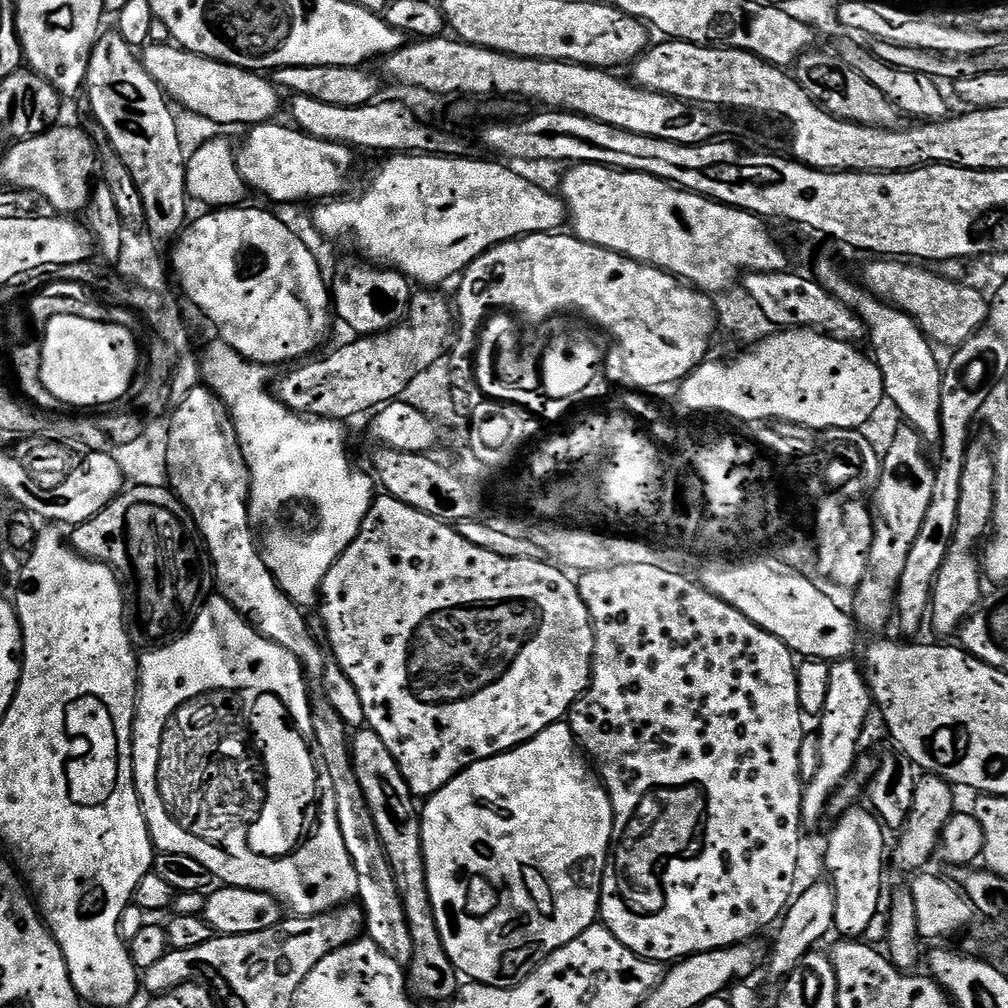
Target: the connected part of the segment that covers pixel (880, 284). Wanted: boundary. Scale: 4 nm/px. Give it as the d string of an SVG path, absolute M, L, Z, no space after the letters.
M876 258L871 262L873 264L865 266L864 277L862 277L868 291L891 304L892 307L901 308L907 316L914 318L914 322L921 328L924 335L937 345L952 344L951 346L959 346L965 344L975 332L979 332L984 327L988 319L989 301L984 298L982 293L972 289L965 282L961 282L959 279L958 281L947 280L946 277L931 272L928 269L931 267L921 266L916 262L905 262L900 258Z

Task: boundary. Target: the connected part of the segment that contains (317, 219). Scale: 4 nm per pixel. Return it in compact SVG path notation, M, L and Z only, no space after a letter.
M392 154L380 164L380 169L372 176L372 181L364 188L364 193L360 197L349 195L347 198L332 198L327 202L320 202L315 205L312 212L312 224L324 236L329 236L332 240L353 240L356 248L361 252L365 261L376 266L387 266L389 269L396 269L408 278L408 280L420 283L420 286L440 286L448 279L459 277L468 265L473 264L483 252L489 248L495 248L497 244L504 244L508 240L519 240L522 236L538 234L539 232L556 232L563 229L566 224L566 209L563 199L555 191L547 192L544 188L539 188L532 180L527 180L524 176L519 176L515 172L515 167L504 162L492 160L476 160L477 158L450 158L449 156L418 156L415 154Z

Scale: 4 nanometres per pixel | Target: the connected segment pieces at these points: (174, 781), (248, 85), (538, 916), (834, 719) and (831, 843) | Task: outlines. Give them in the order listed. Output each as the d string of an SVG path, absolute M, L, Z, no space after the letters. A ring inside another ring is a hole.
M212 594L183 636L165 648L145 651L138 663L140 694L136 720L132 724L132 761L153 849L157 853L186 854L202 862L217 881L228 886L251 888L261 884L266 894L297 916L317 916L355 901L359 897L358 873L342 840L338 810L331 803L332 783L326 774L321 775L312 788L308 820L302 832L292 836L292 848L288 848L288 852L276 852L276 856L252 848L252 828L260 824L260 816L264 816L264 808L268 808L268 796L272 796L268 756L264 756L264 744L260 744L260 736L256 736L256 720L252 720L252 716L256 716L256 704L260 704L264 696L272 696L272 700L284 708L284 724L300 736L300 744L304 744L304 752L308 752L308 764L320 768L325 764L314 738L310 685L298 658L261 636L238 615L230 602ZM295 868L300 868L300 876Z
M172 42L156 43L149 43L143 49L144 68L150 78L158 82L160 89L186 111L196 116L205 116L212 124L251 126L267 124L275 117L272 115L280 108L281 93L267 75L199 56Z
M567 722L551 724L542 734L535 736L509 752L498 754L494 758L486 758L455 776L442 790L427 797L420 817L422 830L422 846L424 847L424 865L428 879L428 893L432 903L432 913L438 926L438 934L442 938L442 946L461 977L469 981L513 988L518 986L533 970L540 965L554 950L566 946L566 942L574 942L582 930L597 923L600 915L600 887L604 881L604 871L608 865L608 851L612 848L612 803L603 783L594 775L589 761L581 747L576 743L576 736Z
M855 659L835 661L828 670L828 689L826 690L826 706L820 711L818 723L818 770L814 778L810 778L804 786L802 794L802 810L800 823L805 829L816 828L832 795L844 784L844 779L856 762L856 751L860 748L860 739L864 736L864 723L868 715L873 715L874 701L872 689L864 675L864 669Z
M852 808L832 828L828 836L828 845L824 848L824 864L832 871L830 883L836 901L834 902L834 928L841 937L863 938L874 914L882 911L880 895L884 892L884 828L876 813L864 808Z

